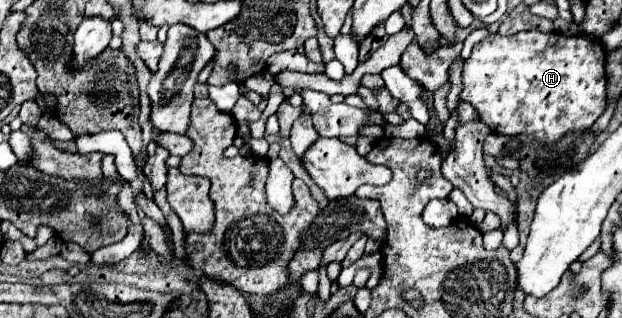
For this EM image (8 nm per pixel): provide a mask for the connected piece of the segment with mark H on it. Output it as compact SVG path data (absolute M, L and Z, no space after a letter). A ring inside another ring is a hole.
M518 32L514 36L490 34L472 48L472 56L464 62L464 90L460 98L472 104L480 120L496 134L516 136L532 134L544 144L560 140L564 132L576 128L590 128L606 108L606 50L598 40L584 36L566 38L564 34L540 34L540 32Z

